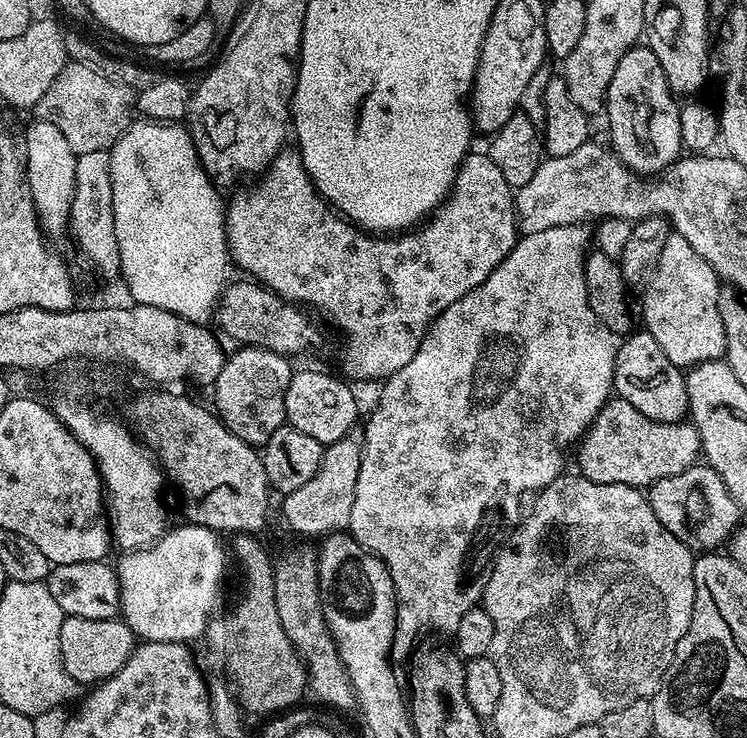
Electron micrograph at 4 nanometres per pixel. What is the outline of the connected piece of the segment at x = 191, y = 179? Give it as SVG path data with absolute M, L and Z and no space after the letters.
M136 118L122 135L113 142L109 156L110 187L113 191L114 234L117 235L118 254L120 255L119 275L124 278L124 284L128 287L131 299L138 304L154 306L158 310L166 310L170 314L178 314L195 324L207 325L213 319L214 309L220 303L220 297L226 288L224 275L230 269L230 257L228 255L228 239L224 229L225 201L220 201L217 185L212 183L206 170L200 164L196 153L196 147L192 141L192 135L187 127L180 122L157 122L152 118Z

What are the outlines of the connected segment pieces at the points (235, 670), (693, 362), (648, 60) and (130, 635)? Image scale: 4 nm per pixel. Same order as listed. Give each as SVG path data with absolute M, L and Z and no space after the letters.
M240 534L235 537L236 552L234 548L234 560L240 563L240 568L244 571L244 593L240 596L240 601L236 604L236 612L232 612L229 616L220 614L213 619L212 623L208 625L206 633L206 641L213 648L214 651L220 655L220 660L224 663L223 675L226 677L227 683L230 685L241 709L245 713L251 712L268 712L267 714L279 714L285 710L291 709L293 706L301 703L300 695L306 692L308 688L308 673L304 671L304 663L300 661L300 655L294 650L294 646L290 642L290 638L286 638L286 630L282 630L282 622L278 622L278 606L274 606L274 560L273 557L268 557L268 552L259 544L257 537L252 534Z
M669 234L662 258L658 258L658 270L647 288L643 289L644 324L654 342L662 346L662 354L670 358L680 369L695 368L702 362L719 360L726 350L726 329L722 326L722 314L718 314L718 294L722 281L716 272L686 242L686 238Z
M647 46L628 48L626 54L618 62L614 70L614 78L610 78L608 93L604 99L603 111L608 112L608 136L610 147L616 157L641 178L655 178L664 172L682 156L680 143L680 110L681 105L676 104L677 97L668 86L668 79L664 77L662 62Z
M65 616L62 622L62 662L66 674L74 678L81 686L95 686L100 681L118 674L126 666L138 637L126 626L123 618L103 620L102 618L78 618Z

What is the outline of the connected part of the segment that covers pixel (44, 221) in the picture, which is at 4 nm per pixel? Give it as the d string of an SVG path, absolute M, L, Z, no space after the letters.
M29 119L28 128L23 129L26 138L26 178L30 182L30 194L40 220L40 231L49 237L56 236L69 227L71 200L75 190L75 166L77 153L54 122Z

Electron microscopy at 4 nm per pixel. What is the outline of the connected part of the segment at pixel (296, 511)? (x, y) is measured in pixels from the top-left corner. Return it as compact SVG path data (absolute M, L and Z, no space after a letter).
M353 430L338 442L327 445L322 454L322 462L318 466L318 474L306 482L306 486L298 486L298 490L287 493L284 500L284 520L292 532L300 536L316 536L323 538L334 532L343 532L350 522L350 510L354 510L354 490L358 486L358 466L362 466L362 450L364 442L359 431Z

